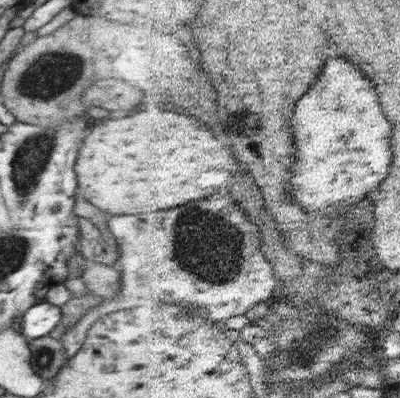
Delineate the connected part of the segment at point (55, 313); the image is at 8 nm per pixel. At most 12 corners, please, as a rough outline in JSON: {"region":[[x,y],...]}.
{"region":[[43,300],[26,310],[22,334],[48,336],[61,309]]}

